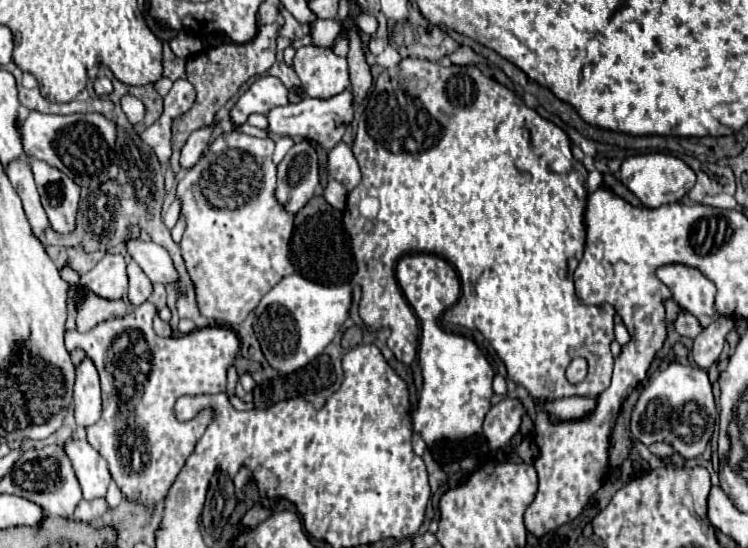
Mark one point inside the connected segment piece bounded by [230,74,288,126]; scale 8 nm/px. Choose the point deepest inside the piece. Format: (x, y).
(267, 92)

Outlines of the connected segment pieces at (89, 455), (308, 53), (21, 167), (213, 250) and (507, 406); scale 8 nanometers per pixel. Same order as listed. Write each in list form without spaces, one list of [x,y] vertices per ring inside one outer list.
[[[74,440],[66,444],[64,450],[72,460],[84,500],[104,498],[108,492],[108,484],[112,482],[106,460],[86,440]]]
[[[304,46],[296,50],[294,70],[312,98],[330,98],[350,86],[346,60],[328,48]]]
[[[18,158],[18,160],[12,160],[8,166],[6,166],[6,174],[14,186],[14,190],[18,192],[22,204],[24,204],[24,212],[28,216],[28,222],[32,226],[32,232],[34,236],[42,236],[46,226],[48,226],[48,218],[46,218],[46,212],[42,208],[42,202],[40,202],[40,194],[38,194],[38,188],[36,188],[36,182],[34,182],[34,176],[32,176],[32,170],[30,170],[30,164],[24,160],[24,158]]]
[[[244,132],[220,134],[208,148],[208,154],[186,172],[178,182],[176,198],[186,218],[182,238],[182,258],[196,290],[196,304],[200,314],[218,322],[218,326],[236,326],[258,306],[260,298],[276,286],[284,276],[294,272],[290,264],[290,236],[284,228],[284,206],[276,198],[276,166],[272,162],[274,142],[270,138],[256,138]]]
[[[506,398],[490,408],[484,420],[484,436],[490,450],[502,450],[520,428],[524,406],[518,398]]]

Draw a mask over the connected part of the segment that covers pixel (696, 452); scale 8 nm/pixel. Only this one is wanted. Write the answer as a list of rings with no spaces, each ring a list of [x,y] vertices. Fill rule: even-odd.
[[[670,362],[664,370],[656,372],[650,384],[642,390],[632,412],[630,430],[632,436],[646,446],[664,442],[684,458],[696,458],[706,450],[714,432],[716,418],[718,412],[706,370],[690,364]]]

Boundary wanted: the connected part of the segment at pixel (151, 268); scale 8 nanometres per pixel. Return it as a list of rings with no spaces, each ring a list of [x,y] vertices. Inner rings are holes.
[[[130,238],[126,242],[128,254],[140,264],[140,268],[146,272],[146,276],[152,282],[174,282],[178,278],[176,268],[172,264],[170,254],[156,242],[142,242],[140,238]]]

